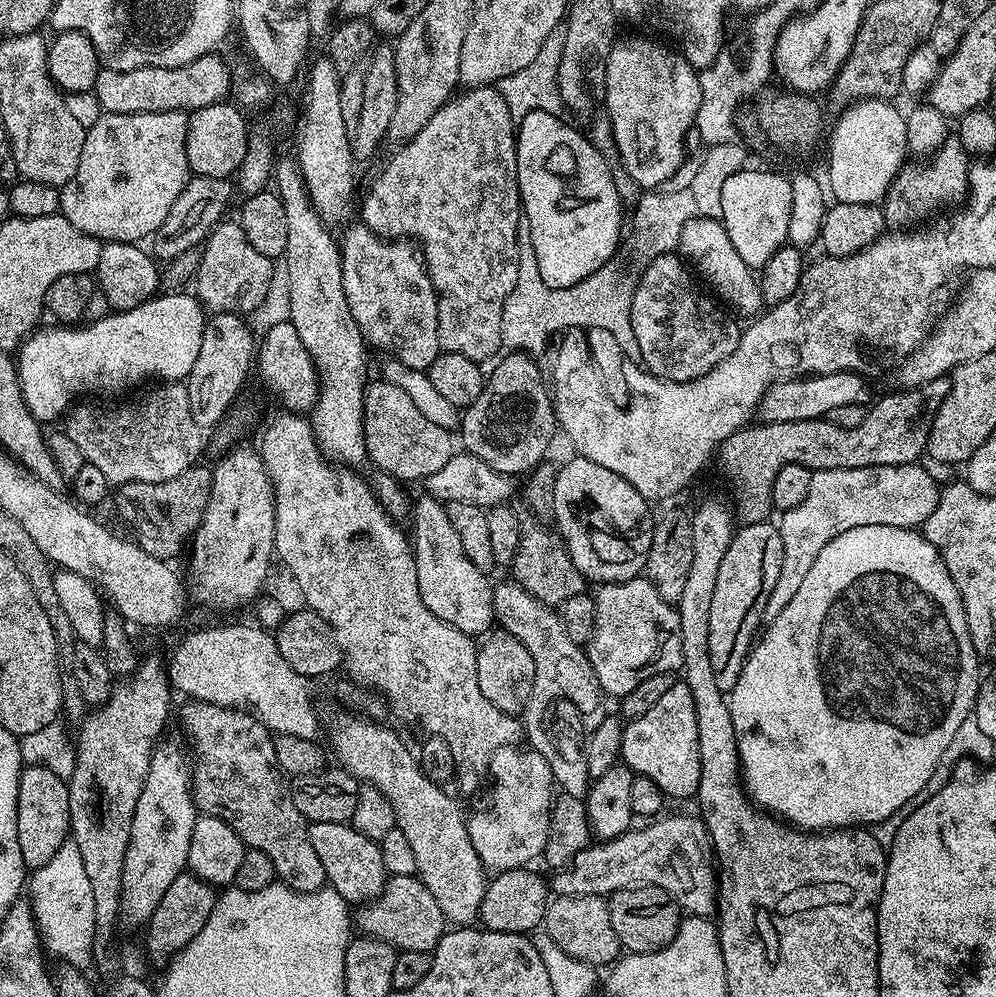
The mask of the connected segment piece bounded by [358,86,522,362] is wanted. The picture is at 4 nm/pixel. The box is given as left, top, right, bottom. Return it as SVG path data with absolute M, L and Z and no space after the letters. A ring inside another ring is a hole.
M472 86L464 93L453 95L448 103L426 122L413 136L408 137L399 145L400 148L380 168L380 173L372 180L372 185L364 192L364 201L359 201L359 219L374 234L385 238L407 238L415 242L422 249L425 265L428 269L428 277L432 279L432 285L436 291L438 302L438 338L443 351L462 354L462 358L470 358L477 362L491 361L501 351L500 335L502 334L502 310L510 290L514 290L514 282L518 282L518 266L522 262L520 256L520 240L516 237L516 231L522 228L522 205L520 203L520 187L516 181L516 129L510 110L502 98L502 94L495 86Z

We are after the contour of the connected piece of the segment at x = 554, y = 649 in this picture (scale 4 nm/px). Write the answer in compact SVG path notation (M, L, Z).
M497 583L492 589L492 605L496 611L495 623L503 631L514 634L514 638L518 638L518 642L522 642L522 646L530 650L530 658L534 658L534 690L530 690L530 698L522 713L523 735L526 740L528 736L529 742L532 743L529 744L531 751L542 754L542 758L546 760L546 766L550 766L553 781L557 787L565 795L585 799L592 777L586 766L584 745L588 742L588 736L602 723L606 715L605 697L601 693L598 678L588 661L587 651L581 645L575 644L570 634L566 634L559 615L549 605L538 602L538 598L522 590L520 584Z

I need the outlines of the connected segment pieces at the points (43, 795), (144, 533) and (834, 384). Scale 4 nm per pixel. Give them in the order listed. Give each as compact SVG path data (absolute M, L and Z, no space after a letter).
M28 766L20 773L18 782L18 802L16 803L18 822L18 850L22 850L25 869L35 870L46 866L54 854L70 836L70 798L66 780L54 770L42 766Z
M193 466L186 469L178 478L166 478L166 482L130 482L121 484L115 489L116 516L124 524L129 524L143 543L148 546L155 540L180 540L183 536L191 537L200 526L200 519L204 517L204 507L208 501L208 492L212 488L212 473L207 467Z
M828 370L823 374L810 374L800 378L804 380L788 378L777 381L771 387L765 388L764 395L760 397L759 419L765 424L791 420L818 420L827 418L830 410L835 410L838 406L871 405L874 395L872 396L867 382L859 375L863 376L856 370Z

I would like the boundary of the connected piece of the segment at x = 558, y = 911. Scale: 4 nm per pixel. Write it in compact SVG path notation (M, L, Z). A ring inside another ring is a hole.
M556 896L549 903L542 921L543 931L548 933L570 958L593 966L608 966L621 955L620 939L614 934L610 922L608 900L603 896Z

